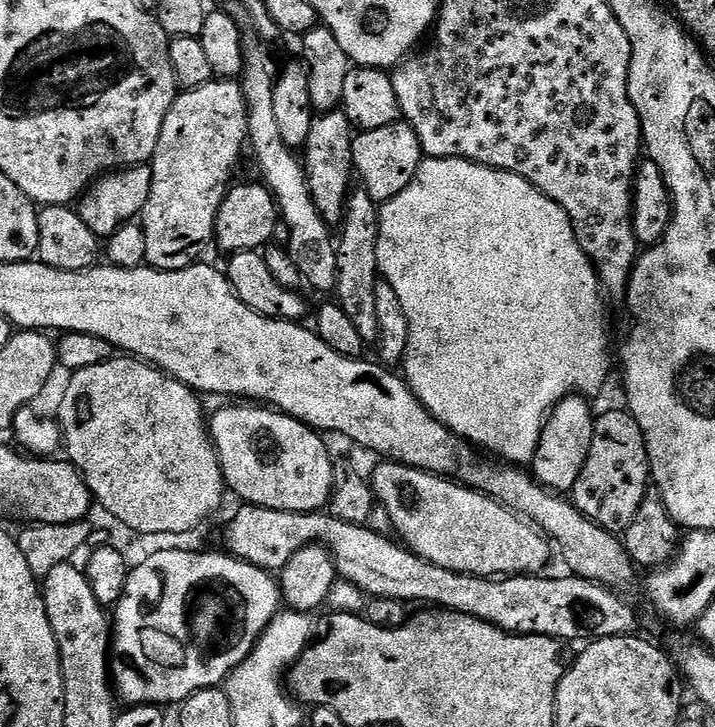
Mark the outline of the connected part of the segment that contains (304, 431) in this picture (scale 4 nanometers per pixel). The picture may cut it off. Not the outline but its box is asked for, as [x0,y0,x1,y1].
[210,406,334,512]

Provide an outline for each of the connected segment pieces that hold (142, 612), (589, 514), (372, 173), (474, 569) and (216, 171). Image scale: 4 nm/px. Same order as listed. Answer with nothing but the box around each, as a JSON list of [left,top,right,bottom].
[[110,548,282,706],[570,412,650,534],[352,122,425,205],[370,462,549,577],[142,78,248,272]]

